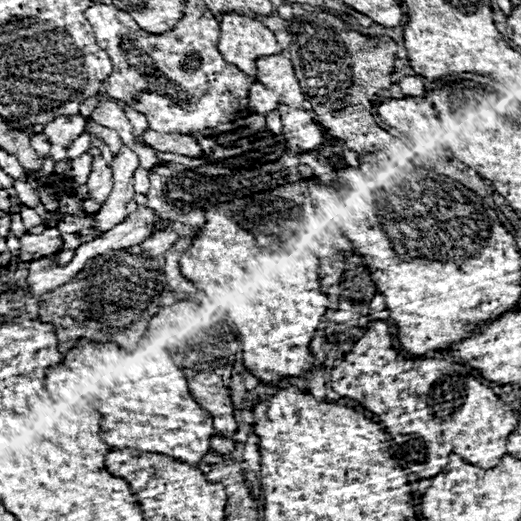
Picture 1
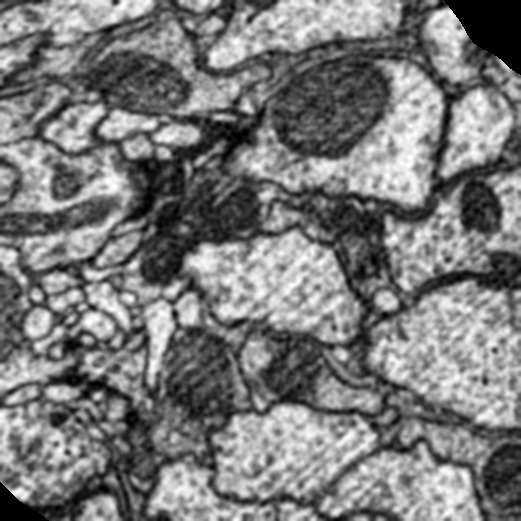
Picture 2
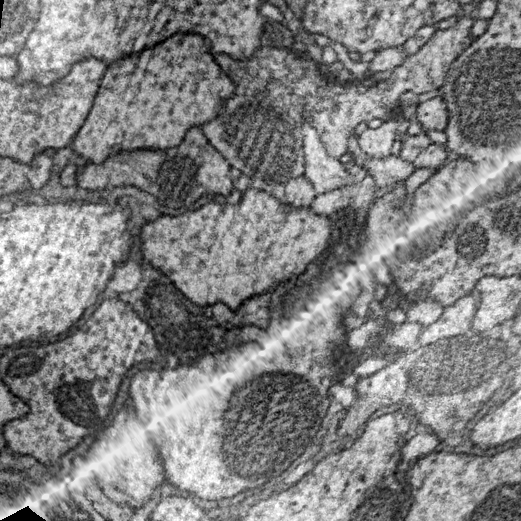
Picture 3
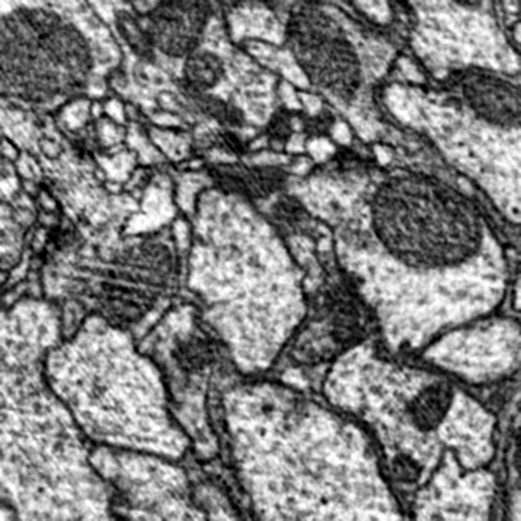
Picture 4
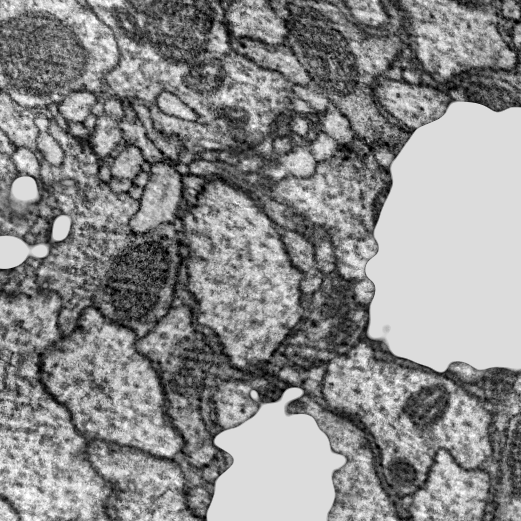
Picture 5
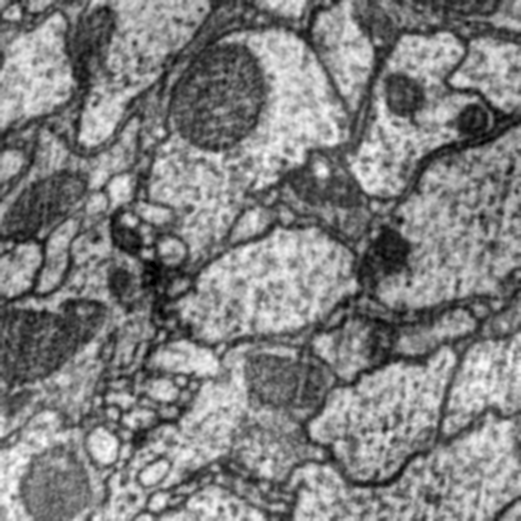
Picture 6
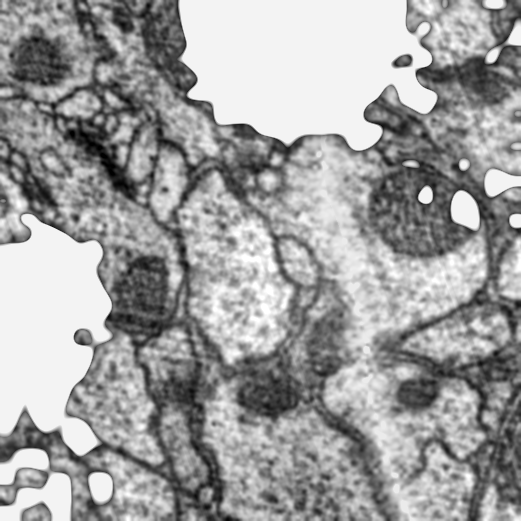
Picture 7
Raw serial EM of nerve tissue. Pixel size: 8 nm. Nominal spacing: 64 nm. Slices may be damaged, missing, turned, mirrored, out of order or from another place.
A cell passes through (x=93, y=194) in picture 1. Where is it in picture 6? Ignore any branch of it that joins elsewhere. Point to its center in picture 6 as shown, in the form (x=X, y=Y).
(x=158, y=386)

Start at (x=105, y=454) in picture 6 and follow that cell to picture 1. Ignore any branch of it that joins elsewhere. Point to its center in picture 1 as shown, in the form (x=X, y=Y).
(x=63, y=131)

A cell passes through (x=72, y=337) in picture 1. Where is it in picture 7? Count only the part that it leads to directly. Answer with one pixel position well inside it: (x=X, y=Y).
(x=112, y=257)

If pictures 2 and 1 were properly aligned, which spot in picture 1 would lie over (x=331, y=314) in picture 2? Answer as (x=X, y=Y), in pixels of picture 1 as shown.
(x=269, y=343)

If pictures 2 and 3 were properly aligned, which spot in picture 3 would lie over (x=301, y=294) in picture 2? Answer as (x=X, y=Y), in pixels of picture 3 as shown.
(x=203, y=252)

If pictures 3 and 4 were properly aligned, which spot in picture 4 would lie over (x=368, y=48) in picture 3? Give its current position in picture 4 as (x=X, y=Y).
(x=24, y=196)

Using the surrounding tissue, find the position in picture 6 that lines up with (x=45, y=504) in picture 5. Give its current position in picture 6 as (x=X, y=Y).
(x=507, y=473)

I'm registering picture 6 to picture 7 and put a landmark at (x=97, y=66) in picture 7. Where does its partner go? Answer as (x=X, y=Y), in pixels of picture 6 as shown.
(x=58, y=429)

